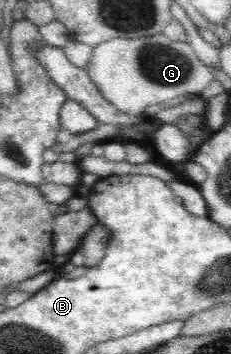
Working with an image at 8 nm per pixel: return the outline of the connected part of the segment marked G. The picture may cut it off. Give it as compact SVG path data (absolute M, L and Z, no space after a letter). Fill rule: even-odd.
M163 33L99 43L93 48L86 72L109 104L119 112L142 118L146 118L148 106L187 94L200 95L215 79L187 42L169 39Z

